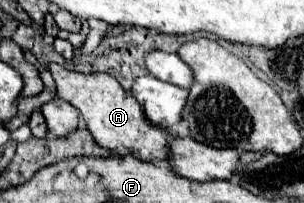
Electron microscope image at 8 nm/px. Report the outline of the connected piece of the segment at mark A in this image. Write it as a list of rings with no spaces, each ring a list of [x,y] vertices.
[[[49,63],[49,71],[57,83],[57,97],[79,109],[97,145],[111,151],[113,155],[133,155],[141,161],[167,159],[167,145],[171,141],[169,133],[151,125],[145,119],[141,105],[127,91],[123,91],[113,77],[107,73],[83,75],[69,71],[57,63]]]

